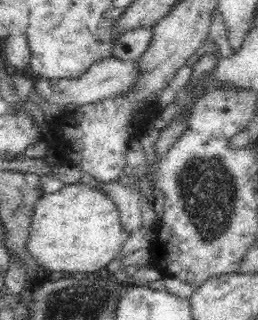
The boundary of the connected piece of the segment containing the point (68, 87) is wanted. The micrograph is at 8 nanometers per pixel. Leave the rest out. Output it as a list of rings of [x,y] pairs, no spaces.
[[[106,58],[94,62],[80,78],[35,78],[33,88],[37,90],[38,96],[48,101],[48,104],[57,104],[64,109],[68,104],[88,104],[97,100],[104,100],[108,97],[119,97],[125,95],[133,89],[138,78],[138,62],[117,60],[116,58]]]

